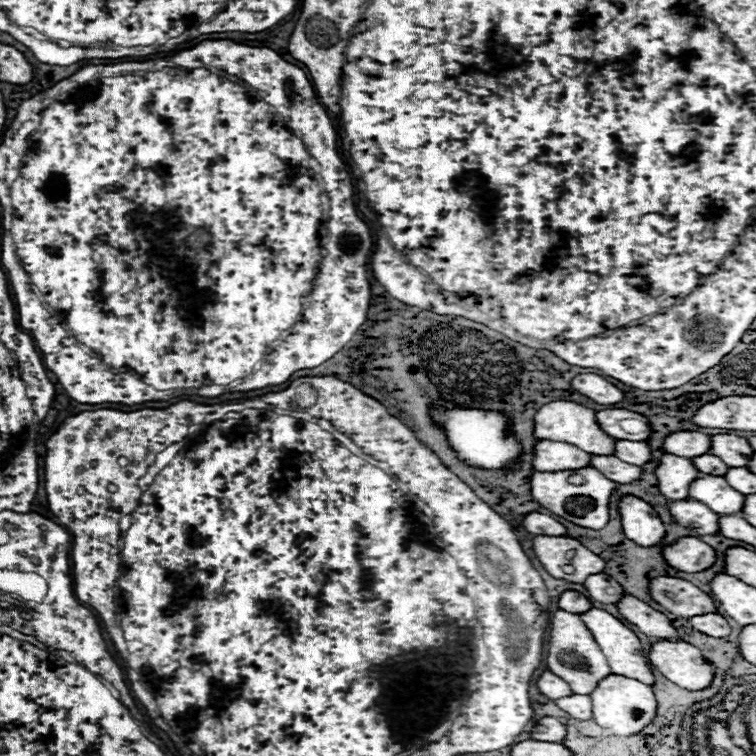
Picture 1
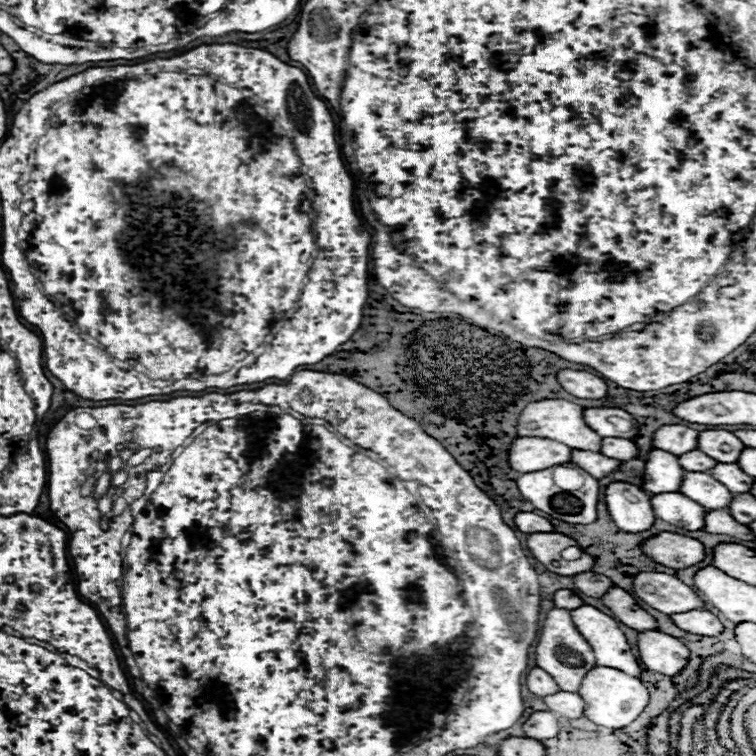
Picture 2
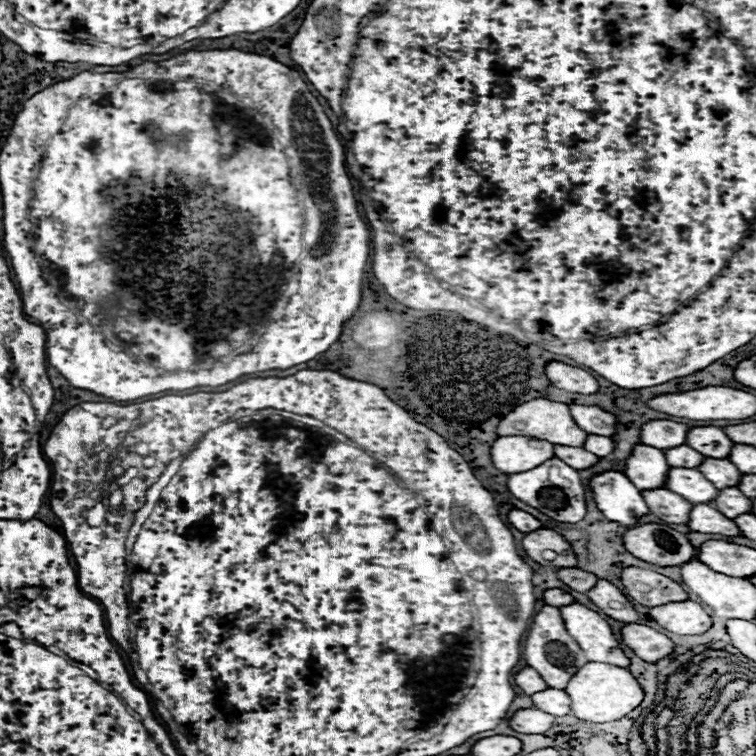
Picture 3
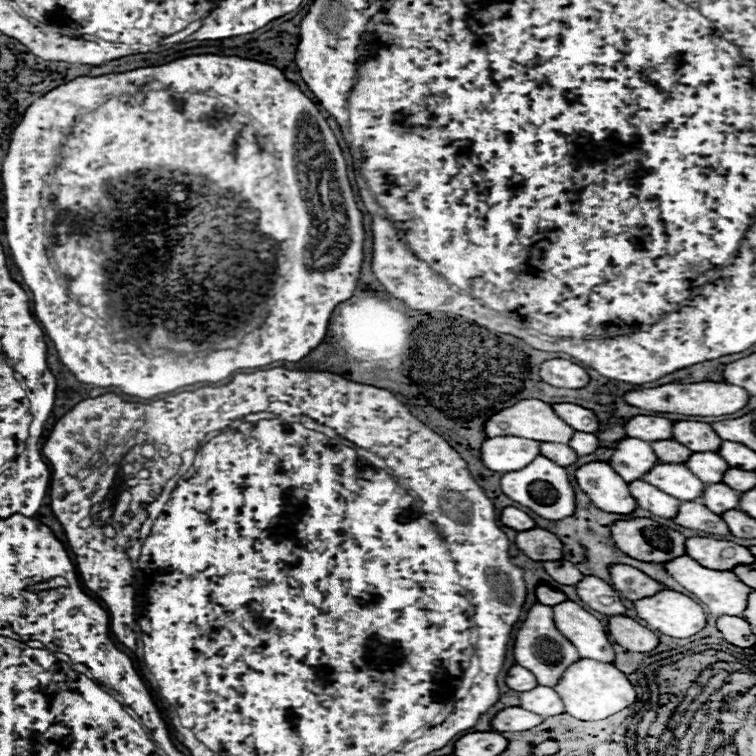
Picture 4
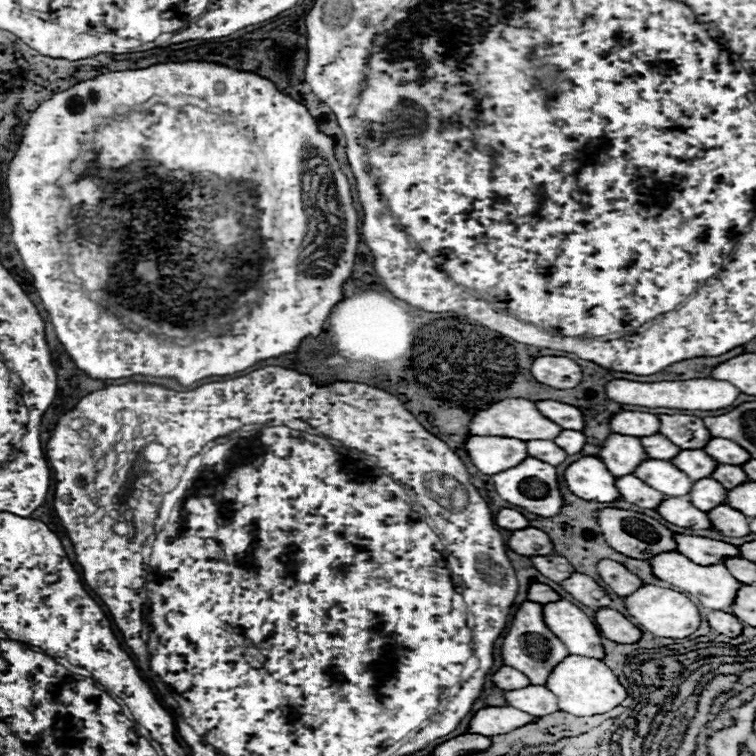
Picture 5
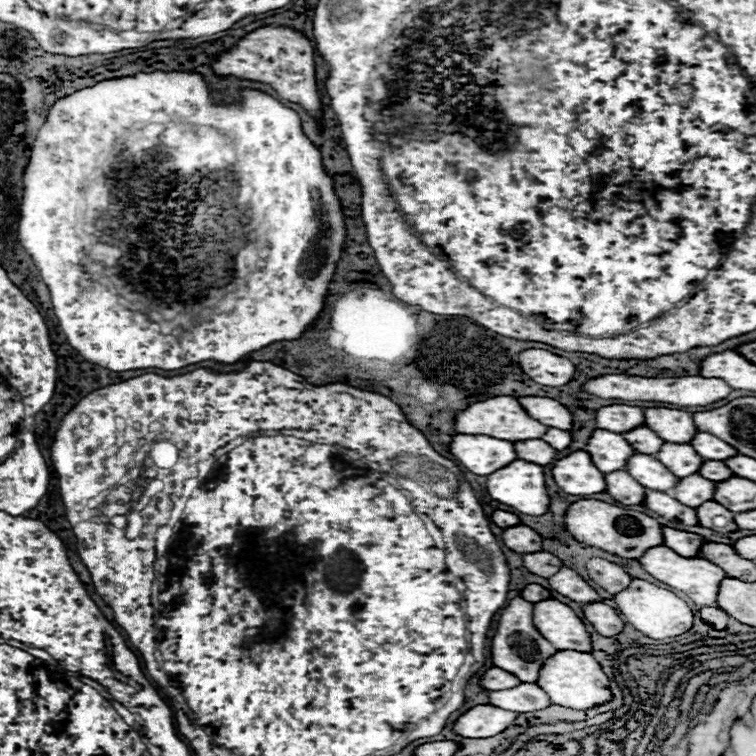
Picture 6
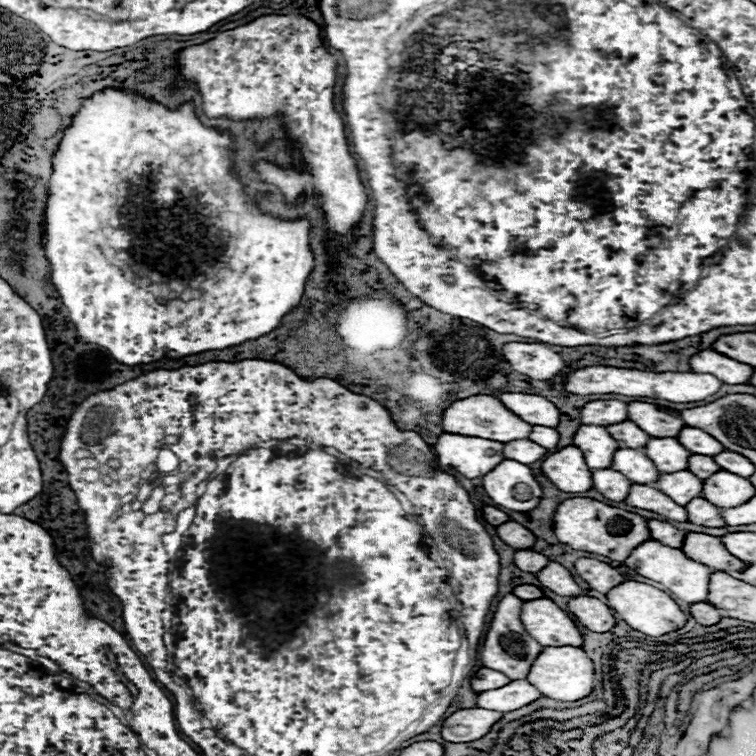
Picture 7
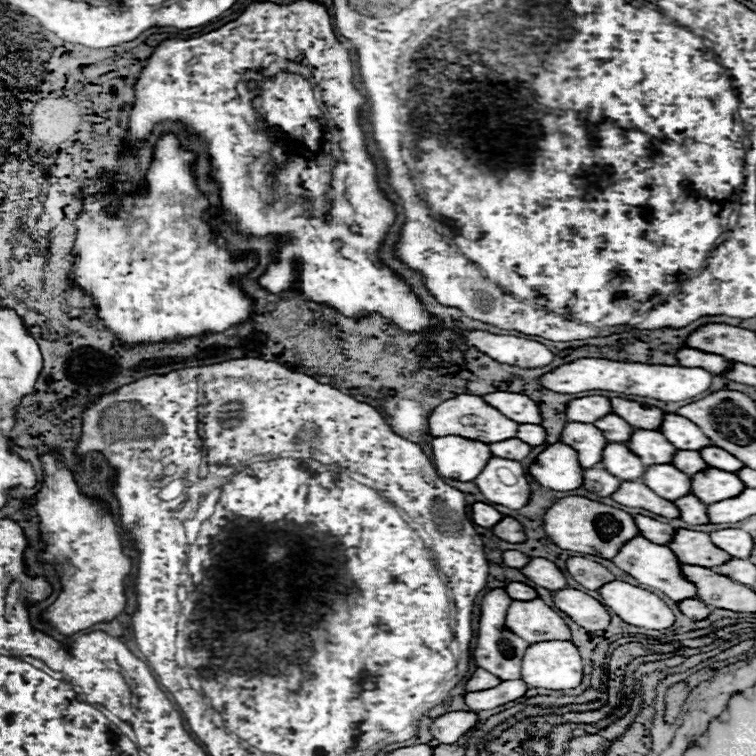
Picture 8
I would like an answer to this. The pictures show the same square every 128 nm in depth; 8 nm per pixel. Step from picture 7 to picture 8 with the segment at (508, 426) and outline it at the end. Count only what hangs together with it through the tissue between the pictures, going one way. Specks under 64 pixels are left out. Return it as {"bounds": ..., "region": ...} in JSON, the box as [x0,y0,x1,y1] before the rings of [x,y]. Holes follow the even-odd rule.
{"bounds":[428,394,518,444],"region":[[[460,394],[452,400],[442,402],[428,418],[430,434],[432,436],[462,436],[470,440],[480,440],[486,444],[502,442],[508,438],[514,438],[518,434],[518,422],[510,422],[504,414],[488,406],[482,396],[472,396],[472,394]]]}

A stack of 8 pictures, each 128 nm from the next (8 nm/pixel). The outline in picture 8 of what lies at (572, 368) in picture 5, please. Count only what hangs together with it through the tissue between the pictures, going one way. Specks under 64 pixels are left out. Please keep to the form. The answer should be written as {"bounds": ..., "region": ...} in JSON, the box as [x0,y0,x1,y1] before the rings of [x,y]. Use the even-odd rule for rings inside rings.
{"bounds":[466,330,554,368],"region":[[[474,330],[466,334],[466,340],[490,358],[518,368],[542,368],[548,366],[554,358],[554,354],[544,344],[526,338],[496,336],[490,332]]]}

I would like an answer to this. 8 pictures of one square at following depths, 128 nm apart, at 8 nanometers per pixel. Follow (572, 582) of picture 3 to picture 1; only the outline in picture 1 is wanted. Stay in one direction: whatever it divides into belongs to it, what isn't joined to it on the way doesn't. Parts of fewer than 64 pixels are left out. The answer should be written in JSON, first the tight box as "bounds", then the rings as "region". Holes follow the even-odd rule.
{"bounds":[584,574,624,604],"region":[[[592,574],[592,578],[584,582],[584,588],[592,600],[602,604],[618,604],[624,596],[622,586],[618,586],[618,582],[614,582],[608,574]]]}

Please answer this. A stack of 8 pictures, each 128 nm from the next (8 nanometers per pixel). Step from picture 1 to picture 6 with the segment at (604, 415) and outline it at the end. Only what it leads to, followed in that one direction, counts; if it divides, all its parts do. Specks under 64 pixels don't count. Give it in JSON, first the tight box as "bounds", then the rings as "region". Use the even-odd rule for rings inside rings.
{"bounds":[518,398,572,430],"region":[[[518,398],[518,400],[532,418],[538,418],[538,422],[558,430],[572,430],[572,414],[560,402],[554,402],[552,398]]]}

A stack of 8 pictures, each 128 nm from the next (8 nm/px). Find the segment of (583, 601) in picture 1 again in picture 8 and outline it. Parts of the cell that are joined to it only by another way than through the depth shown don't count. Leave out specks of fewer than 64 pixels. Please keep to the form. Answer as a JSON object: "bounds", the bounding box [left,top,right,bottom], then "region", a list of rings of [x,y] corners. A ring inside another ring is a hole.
{"bounds":[504,582,538,600],"region":[[[512,582],[504,590],[512,600],[534,600],[534,598],[538,598],[538,592],[534,588],[530,588],[530,586],[522,584],[522,582]]]}

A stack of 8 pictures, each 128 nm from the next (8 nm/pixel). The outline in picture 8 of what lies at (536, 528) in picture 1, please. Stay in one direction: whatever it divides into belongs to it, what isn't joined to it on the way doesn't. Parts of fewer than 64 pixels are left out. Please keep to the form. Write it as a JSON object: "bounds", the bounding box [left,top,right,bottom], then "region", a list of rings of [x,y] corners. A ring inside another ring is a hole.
{"bounds":[472,502,502,528],"region":[[[476,502],[476,504],[472,506],[472,520],[474,520],[474,524],[478,524],[478,526],[492,528],[494,524],[498,524],[498,522],[502,520],[502,514],[500,514],[496,508],[492,508],[492,506],[484,504],[484,502]]]}

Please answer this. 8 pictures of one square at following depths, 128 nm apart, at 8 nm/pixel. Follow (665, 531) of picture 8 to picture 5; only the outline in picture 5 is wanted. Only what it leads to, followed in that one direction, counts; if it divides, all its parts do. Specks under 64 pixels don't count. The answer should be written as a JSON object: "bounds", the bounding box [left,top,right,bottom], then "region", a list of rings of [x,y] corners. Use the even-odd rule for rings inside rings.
{"bounds":[676,534,742,566],"region":[[[676,534],[676,544],[678,552],[690,558],[696,564],[702,566],[712,566],[724,562],[724,558],[736,558],[742,556],[738,546],[704,538],[704,536],[688,536],[688,534]]]}

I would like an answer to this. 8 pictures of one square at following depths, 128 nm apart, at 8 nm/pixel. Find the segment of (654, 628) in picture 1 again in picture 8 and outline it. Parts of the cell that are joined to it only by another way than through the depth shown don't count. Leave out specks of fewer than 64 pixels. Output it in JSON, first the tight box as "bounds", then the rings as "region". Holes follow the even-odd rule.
{"bounds":[522,558,568,590],"region":[[[532,558],[530,566],[526,566],[526,570],[522,570],[522,574],[546,590],[568,588],[568,582],[566,582],[564,574],[560,572],[560,568],[546,558]]]}

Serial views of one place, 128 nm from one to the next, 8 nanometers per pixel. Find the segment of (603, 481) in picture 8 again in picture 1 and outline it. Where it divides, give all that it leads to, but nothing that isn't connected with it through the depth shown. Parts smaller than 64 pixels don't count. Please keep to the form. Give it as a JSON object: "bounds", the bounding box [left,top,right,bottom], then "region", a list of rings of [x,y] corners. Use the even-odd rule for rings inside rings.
{"bounds":[668,500,720,536],"region":[[[680,500],[680,502],[670,502],[668,504],[670,514],[680,526],[694,528],[698,536],[716,536],[720,534],[718,518],[720,514],[714,514],[706,504],[696,502],[696,500]]]}

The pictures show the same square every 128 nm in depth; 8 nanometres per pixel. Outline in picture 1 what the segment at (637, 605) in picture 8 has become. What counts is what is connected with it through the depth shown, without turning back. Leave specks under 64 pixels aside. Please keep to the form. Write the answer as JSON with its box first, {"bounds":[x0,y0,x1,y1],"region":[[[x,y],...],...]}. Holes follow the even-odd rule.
{"bounds":[688,614,732,638],"region":[[[702,614],[698,618],[688,618],[688,622],[692,624],[694,630],[712,638],[724,638],[724,636],[730,636],[732,632],[730,624],[720,614]]]}

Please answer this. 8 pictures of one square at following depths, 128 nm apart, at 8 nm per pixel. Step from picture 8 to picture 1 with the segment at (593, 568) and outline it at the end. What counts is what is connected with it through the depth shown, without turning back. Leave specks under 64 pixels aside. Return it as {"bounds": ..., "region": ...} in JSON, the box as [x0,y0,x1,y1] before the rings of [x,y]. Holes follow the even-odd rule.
{"bounds":[650,576,716,618],"region":[[[672,576],[654,578],[650,582],[650,594],[660,606],[682,618],[716,612],[714,600],[688,580],[678,580]]]}

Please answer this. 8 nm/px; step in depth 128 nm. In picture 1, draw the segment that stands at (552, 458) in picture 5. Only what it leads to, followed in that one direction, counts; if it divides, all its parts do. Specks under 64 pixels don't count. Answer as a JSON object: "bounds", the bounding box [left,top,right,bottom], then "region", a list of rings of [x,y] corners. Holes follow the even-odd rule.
{"bounds":[592,456,642,484],"region":[[[592,456],[592,468],[606,474],[606,478],[610,478],[618,484],[628,484],[628,482],[634,482],[642,476],[640,466],[622,462],[616,456]]]}

